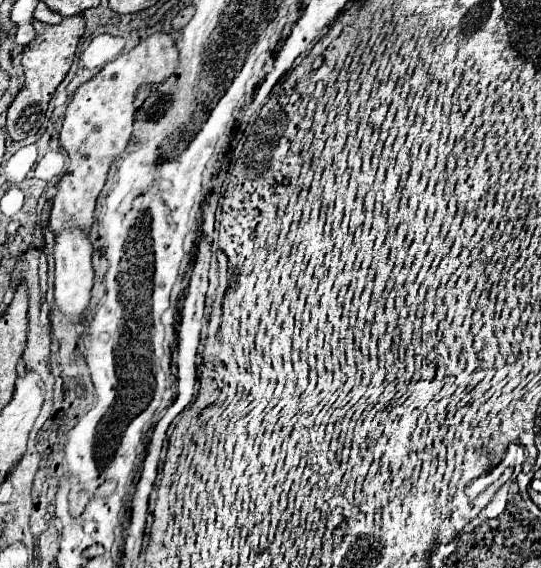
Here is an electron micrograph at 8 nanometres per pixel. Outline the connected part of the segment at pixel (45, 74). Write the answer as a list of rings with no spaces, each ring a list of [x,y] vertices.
[[[75,15],[69,19],[63,19],[59,25],[47,25],[47,23],[37,23],[35,25],[37,39],[27,45],[23,53],[23,69],[25,69],[25,83],[15,101],[11,103],[7,111],[7,133],[13,141],[23,141],[27,137],[33,137],[41,131],[41,125],[45,121],[47,105],[51,101],[51,95],[59,87],[59,83],[65,79],[67,71],[71,69],[75,61],[75,51],[79,45],[79,39],[85,33],[85,21]]]

